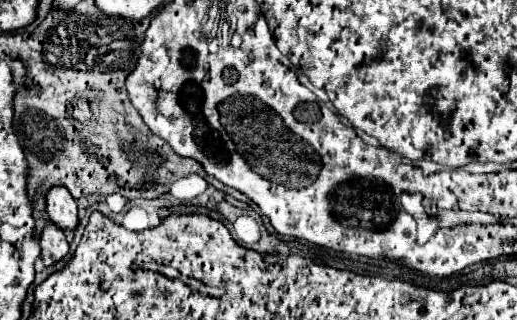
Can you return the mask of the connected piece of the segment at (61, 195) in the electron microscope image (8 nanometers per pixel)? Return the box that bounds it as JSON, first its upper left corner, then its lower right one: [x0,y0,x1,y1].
[47,185,77,229]

